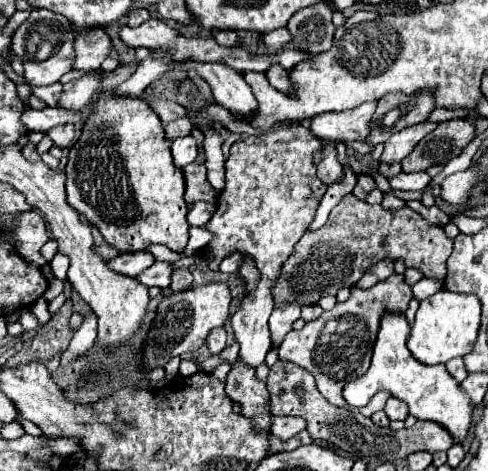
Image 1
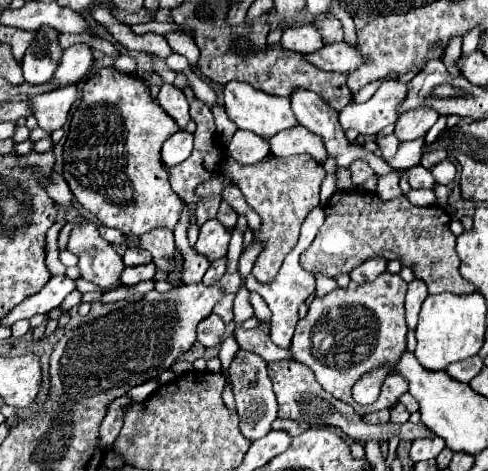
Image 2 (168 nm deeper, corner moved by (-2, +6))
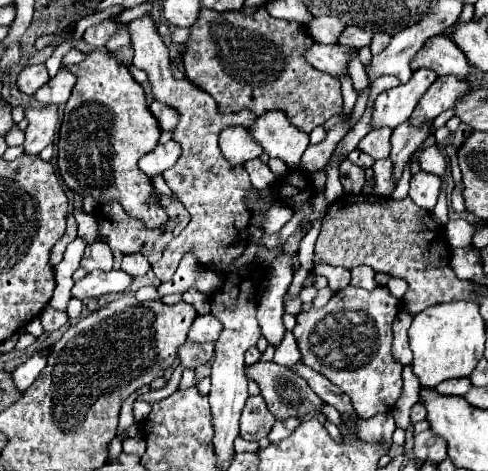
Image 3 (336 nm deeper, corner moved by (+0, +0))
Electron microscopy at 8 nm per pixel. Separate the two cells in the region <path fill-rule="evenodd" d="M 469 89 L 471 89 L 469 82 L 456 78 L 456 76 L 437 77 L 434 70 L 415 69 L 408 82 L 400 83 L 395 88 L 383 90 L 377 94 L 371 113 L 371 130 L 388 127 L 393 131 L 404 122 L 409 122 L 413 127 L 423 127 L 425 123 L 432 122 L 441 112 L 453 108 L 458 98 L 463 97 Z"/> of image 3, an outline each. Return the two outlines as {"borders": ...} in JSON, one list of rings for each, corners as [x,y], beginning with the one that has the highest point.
{"borders":[[[[428,68],[415,69],[410,80],[377,94],[371,113],[371,130],[388,127],[395,130],[407,122],[418,101],[436,81],[436,72]]],[[[453,75],[436,77],[429,90],[418,101],[412,115],[407,122],[413,127],[423,127],[427,122],[432,122],[441,112],[453,108],[458,98],[471,89],[468,81],[456,78]]]]}

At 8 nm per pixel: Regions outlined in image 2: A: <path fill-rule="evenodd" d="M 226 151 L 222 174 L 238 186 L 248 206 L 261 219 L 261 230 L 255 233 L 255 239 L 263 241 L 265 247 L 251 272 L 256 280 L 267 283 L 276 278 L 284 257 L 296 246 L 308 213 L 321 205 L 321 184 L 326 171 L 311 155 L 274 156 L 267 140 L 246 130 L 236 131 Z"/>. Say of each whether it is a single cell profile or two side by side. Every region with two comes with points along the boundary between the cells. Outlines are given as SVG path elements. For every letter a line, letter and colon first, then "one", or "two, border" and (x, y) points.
A: two, border (271, 154), (255, 163), (249, 164), (239, 163), (232, 157), (227, 157)

